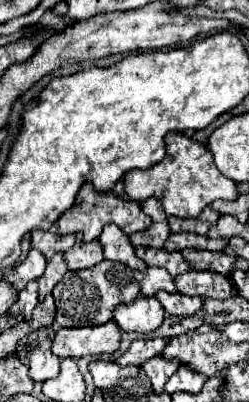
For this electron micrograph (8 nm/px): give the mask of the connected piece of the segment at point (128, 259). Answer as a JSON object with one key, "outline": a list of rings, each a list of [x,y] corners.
{"outline":[[[106,225],[98,241],[100,241],[102,249],[104,249],[104,259],[124,263],[130,269],[138,269],[142,273],[146,271],[146,263],[136,259],[136,253],[134,253],[134,247],[130,245],[128,235],[124,235],[118,229],[118,225]]]}

